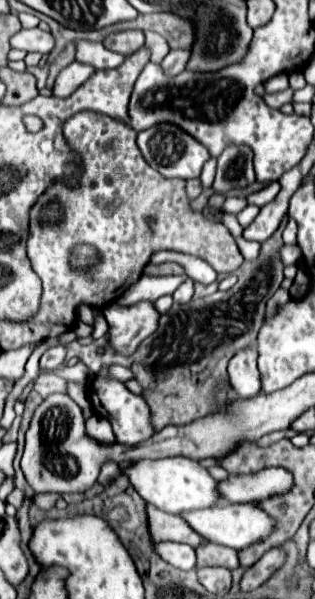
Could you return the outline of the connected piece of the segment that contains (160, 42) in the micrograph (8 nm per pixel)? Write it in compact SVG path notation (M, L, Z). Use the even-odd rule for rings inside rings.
M144 31L144 37L146 37L148 49L152 49L152 59L150 59L150 61L160 65L160 61L162 61L162 59L168 55L168 51L170 51L166 39L164 39L162 35L154 33L154 31Z

